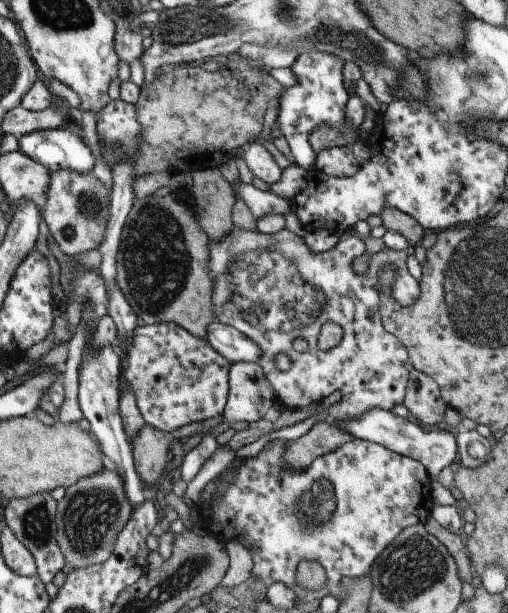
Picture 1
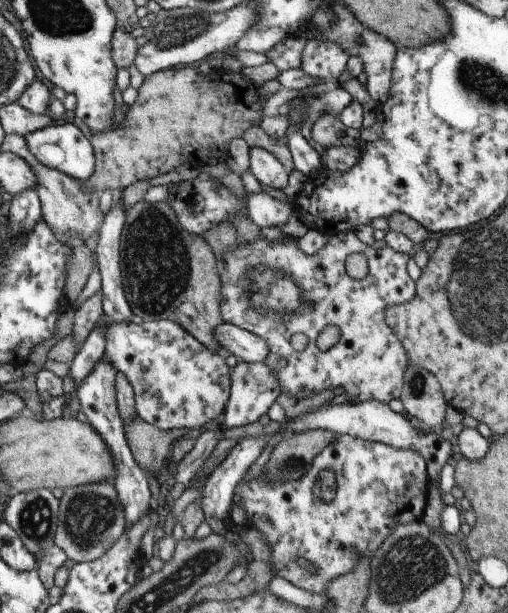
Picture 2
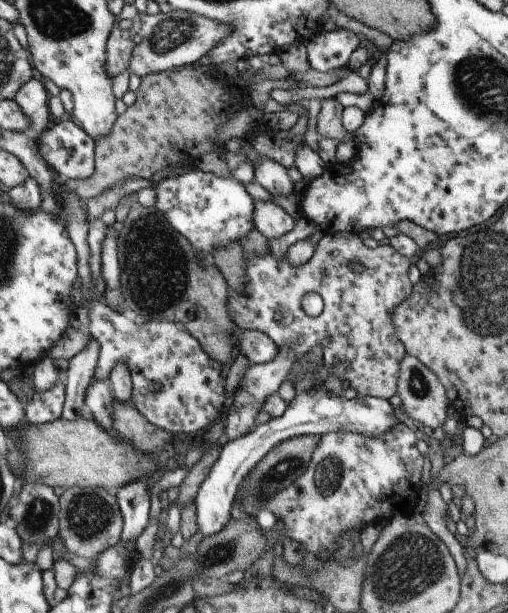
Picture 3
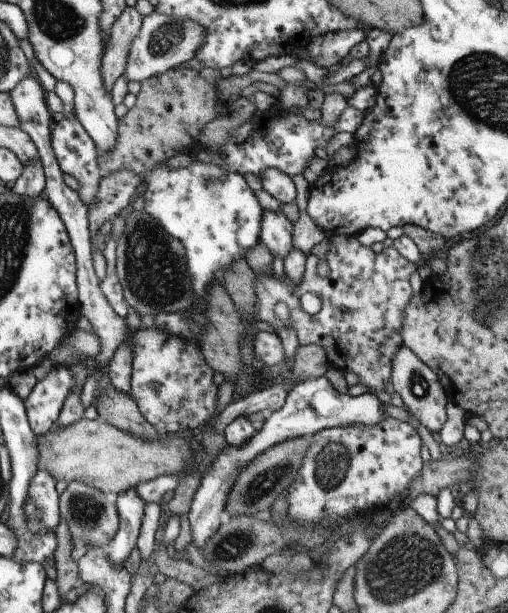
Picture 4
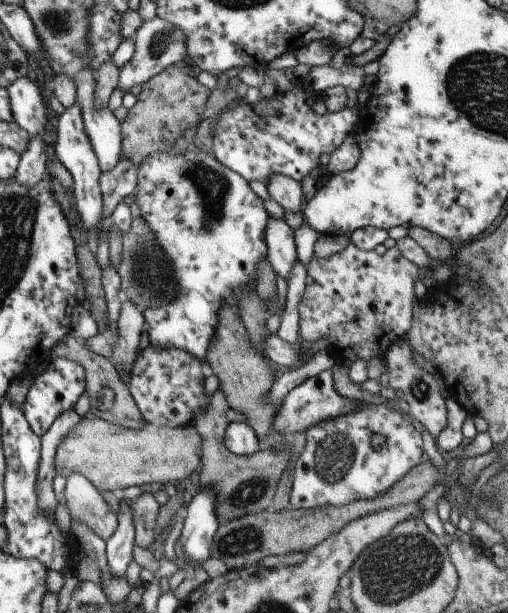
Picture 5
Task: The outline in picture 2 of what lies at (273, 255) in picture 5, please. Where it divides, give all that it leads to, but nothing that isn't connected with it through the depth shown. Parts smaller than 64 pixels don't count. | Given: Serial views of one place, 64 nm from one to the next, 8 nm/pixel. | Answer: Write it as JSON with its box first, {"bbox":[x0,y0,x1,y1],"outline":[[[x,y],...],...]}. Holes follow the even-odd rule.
{"bbox":[247,192,295,227],"outline":[[[266,192],[250,193],[247,196],[247,213],[260,227],[283,226],[295,208],[286,199],[275,199]]]}

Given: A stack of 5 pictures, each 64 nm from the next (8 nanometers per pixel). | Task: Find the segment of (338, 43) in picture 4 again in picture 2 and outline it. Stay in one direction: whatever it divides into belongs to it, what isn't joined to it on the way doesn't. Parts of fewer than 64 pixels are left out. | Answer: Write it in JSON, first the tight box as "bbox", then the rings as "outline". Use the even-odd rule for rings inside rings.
{"bbox":[285,41,352,178],"outline":[[[308,41],[302,53],[299,69],[302,69],[308,76],[311,76],[311,82],[305,89],[299,89],[304,94],[290,100],[289,109],[285,114],[290,122],[287,128],[287,146],[292,154],[294,169],[302,171],[307,178],[318,174],[321,166],[319,164],[319,155],[316,153],[308,140],[302,135],[301,126],[304,123],[304,116],[308,116],[313,121],[322,115],[339,115],[347,104],[352,102],[352,95],[348,93],[341,85],[345,72],[347,70],[347,60],[350,58],[339,45],[333,43],[318,43],[317,41]]]}

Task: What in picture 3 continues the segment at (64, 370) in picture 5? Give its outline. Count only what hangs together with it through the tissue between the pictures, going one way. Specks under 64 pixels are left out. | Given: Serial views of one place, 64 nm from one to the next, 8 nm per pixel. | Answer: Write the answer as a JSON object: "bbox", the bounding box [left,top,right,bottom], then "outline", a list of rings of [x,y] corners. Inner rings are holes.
{"bbox":[24,375,66,425],"outline":[[[62,375],[57,386],[51,390],[36,390],[32,401],[24,408],[26,420],[39,425],[61,418],[66,394],[64,378]]]}

